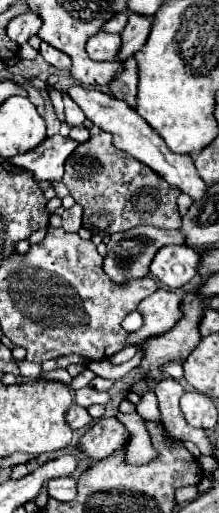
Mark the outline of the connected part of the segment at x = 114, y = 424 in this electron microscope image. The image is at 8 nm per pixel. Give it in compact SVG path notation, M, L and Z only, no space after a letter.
M99 418L81 436L77 448L87 456L89 462L103 460L113 454L123 442L127 442L129 432L117 418Z

